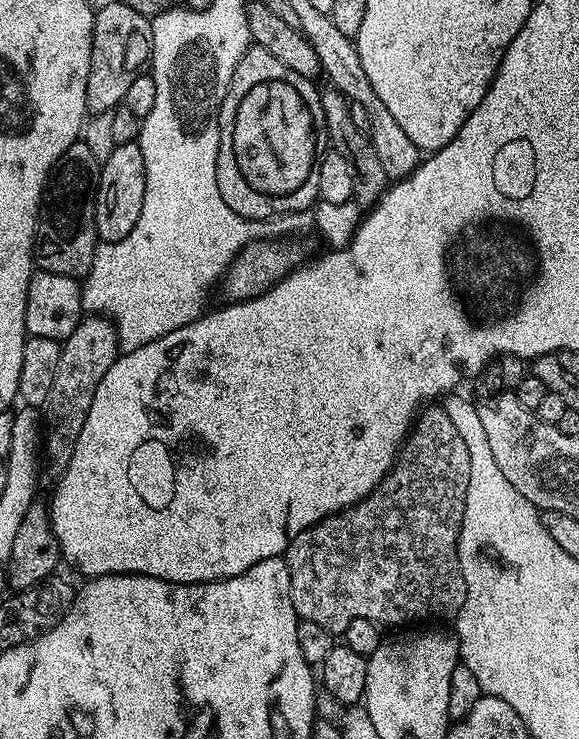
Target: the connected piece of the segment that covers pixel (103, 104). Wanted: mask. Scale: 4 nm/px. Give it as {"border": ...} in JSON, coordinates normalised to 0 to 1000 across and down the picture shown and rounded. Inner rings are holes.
{"border":[[[212,3],[187,5],[164,18],[166,28],[159,37],[159,77],[155,78],[155,100],[149,116],[149,138],[154,153],[192,152],[212,142],[218,122],[257,91],[263,78],[263,28],[257,23],[238,19],[238,14],[225,14]]]}

